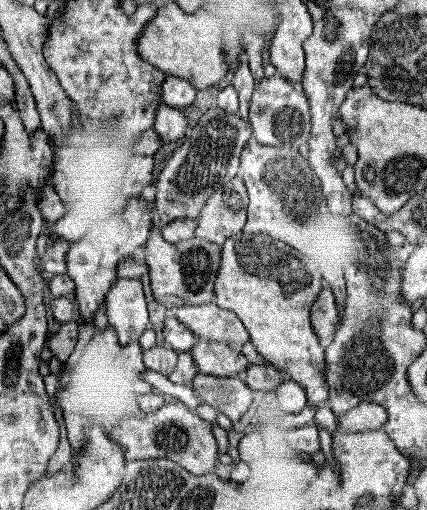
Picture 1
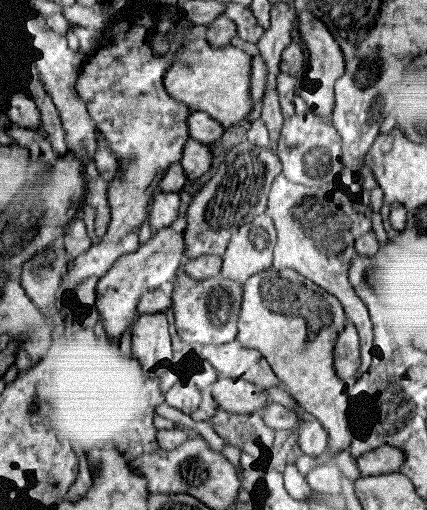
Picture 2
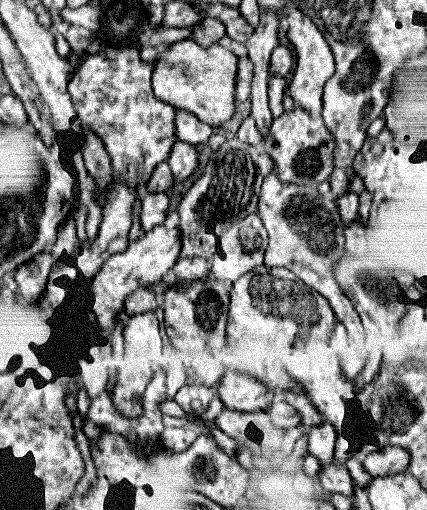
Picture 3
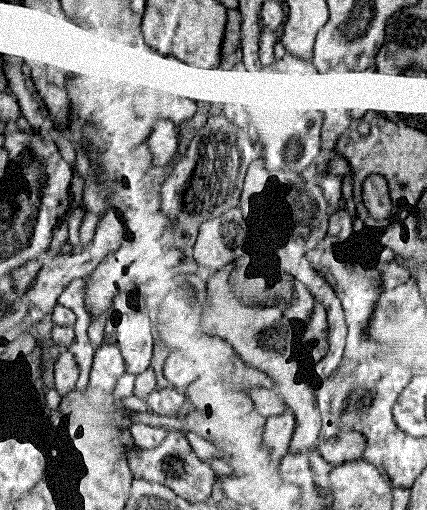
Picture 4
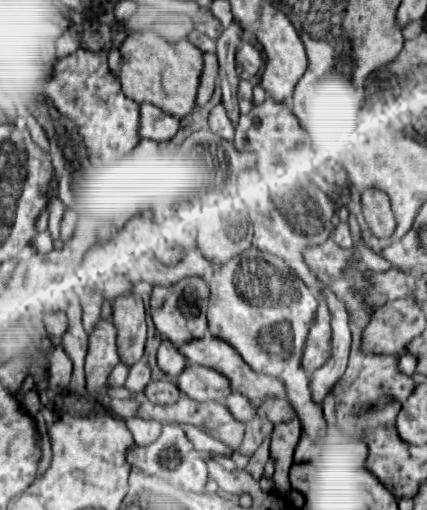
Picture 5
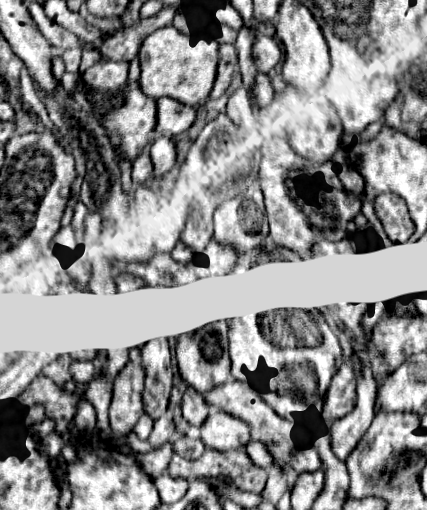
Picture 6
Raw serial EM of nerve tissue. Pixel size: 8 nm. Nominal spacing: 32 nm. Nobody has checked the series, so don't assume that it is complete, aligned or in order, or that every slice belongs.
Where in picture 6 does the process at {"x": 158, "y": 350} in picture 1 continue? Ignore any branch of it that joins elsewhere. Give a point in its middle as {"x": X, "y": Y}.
{"x": 186, "y": 447}

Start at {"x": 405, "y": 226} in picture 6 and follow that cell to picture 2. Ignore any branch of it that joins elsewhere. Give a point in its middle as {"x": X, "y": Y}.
{"x": 398, "y": 215}

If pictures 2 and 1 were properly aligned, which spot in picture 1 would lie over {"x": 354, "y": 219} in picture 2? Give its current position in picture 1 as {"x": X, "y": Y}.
{"x": 326, "y": 179}

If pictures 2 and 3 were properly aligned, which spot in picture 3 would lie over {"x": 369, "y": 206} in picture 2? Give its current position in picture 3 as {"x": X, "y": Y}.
{"x": 360, "y": 207}

